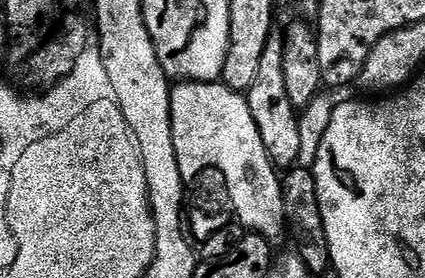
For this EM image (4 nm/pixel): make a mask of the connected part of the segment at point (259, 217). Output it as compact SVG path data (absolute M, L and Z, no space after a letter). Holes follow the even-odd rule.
M181 80L170 90L170 111L178 163L192 163L192 175L204 164L217 166L224 175L229 204L239 223L268 242L278 243L288 231L282 181L265 151L247 98L241 92L224 93L223 88L214 83ZM222 124L226 125L226 135Z

